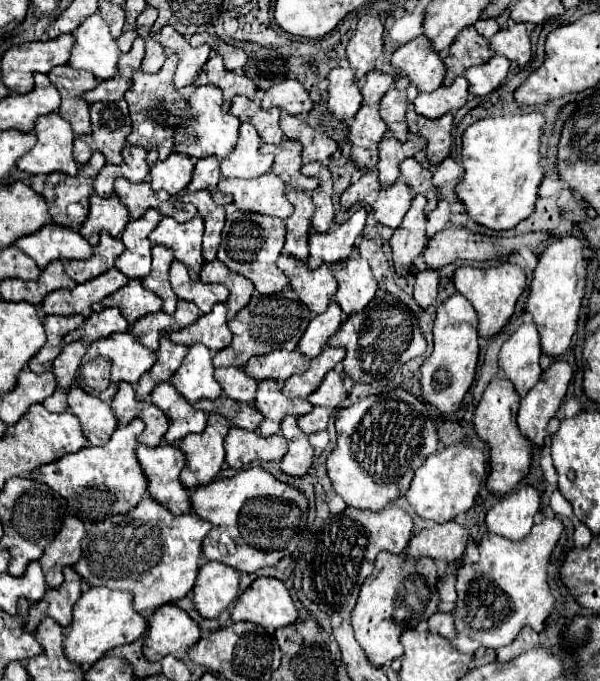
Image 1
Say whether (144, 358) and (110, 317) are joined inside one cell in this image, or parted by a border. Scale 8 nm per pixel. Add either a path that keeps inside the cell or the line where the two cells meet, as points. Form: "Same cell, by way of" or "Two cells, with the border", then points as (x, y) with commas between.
Two cells, with the border (88, 346), (93, 341), (98, 341), (99, 339), (110, 337), (111, 335), (113, 335), (113, 333), (124, 333), (130, 330)

